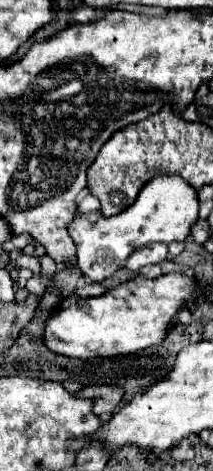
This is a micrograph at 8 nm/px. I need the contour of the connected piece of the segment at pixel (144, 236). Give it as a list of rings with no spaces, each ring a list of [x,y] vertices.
[[[155,176],[139,192],[135,204],[117,216],[105,218],[101,216],[101,210],[77,214],[69,224],[69,236],[77,246],[77,260],[83,274],[95,282],[103,282],[109,276],[113,276],[117,268],[123,266],[123,262],[133,250],[141,246],[153,242],[185,242],[185,238],[189,236],[189,228],[197,222],[197,218],[197,190],[189,188],[189,184],[183,184],[181,176]]]

